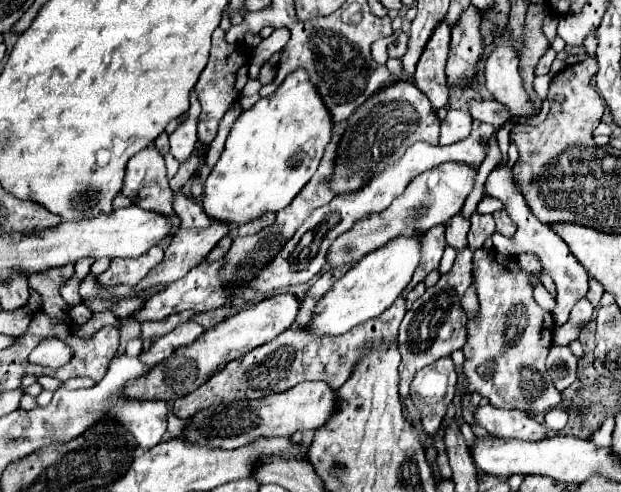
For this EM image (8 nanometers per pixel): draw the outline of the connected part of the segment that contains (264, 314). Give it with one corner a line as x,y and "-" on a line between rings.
279,294
273,298
265,298
259,304
241,310
239,314
225,318
223,322
205,330
205,334
199,336
199,340
175,350
175,354
171,354
167,360
155,364
147,374
129,380
125,384
125,398
173,402
181,396
191,394
193,390
203,386
215,372
223,370
227,366
227,362
245,356
253,348
257,348
257,346
273,340
281,332
285,332
293,324
297,310
299,310
299,300
295,296

